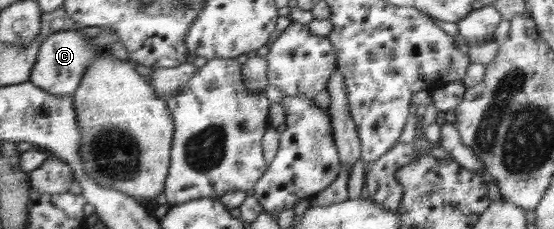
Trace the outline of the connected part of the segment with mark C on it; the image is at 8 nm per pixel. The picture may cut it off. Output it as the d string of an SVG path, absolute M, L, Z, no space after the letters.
M80 29L57 32L45 38L40 44L40 53L36 59L36 65L32 69L32 75L28 79L33 85L48 90L56 95L72 95L77 89L83 74L90 66L92 59L107 52L107 48L101 49L91 45L91 40L81 34Z

